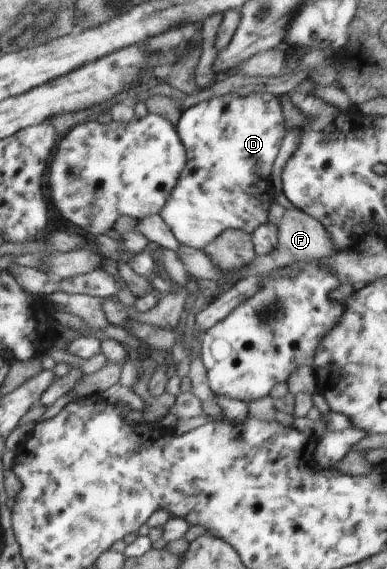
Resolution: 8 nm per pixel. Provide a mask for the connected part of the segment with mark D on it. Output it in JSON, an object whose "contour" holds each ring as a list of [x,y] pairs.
{"contour":[[[255,92],[246,96],[229,93],[211,98],[184,110],[176,125],[181,143],[188,152],[188,162],[172,197],[159,213],[175,239],[181,245],[202,250],[225,230],[241,229],[253,233],[267,223],[271,197],[265,195],[273,189],[270,181],[273,162],[286,134],[283,110],[276,92]]]}

